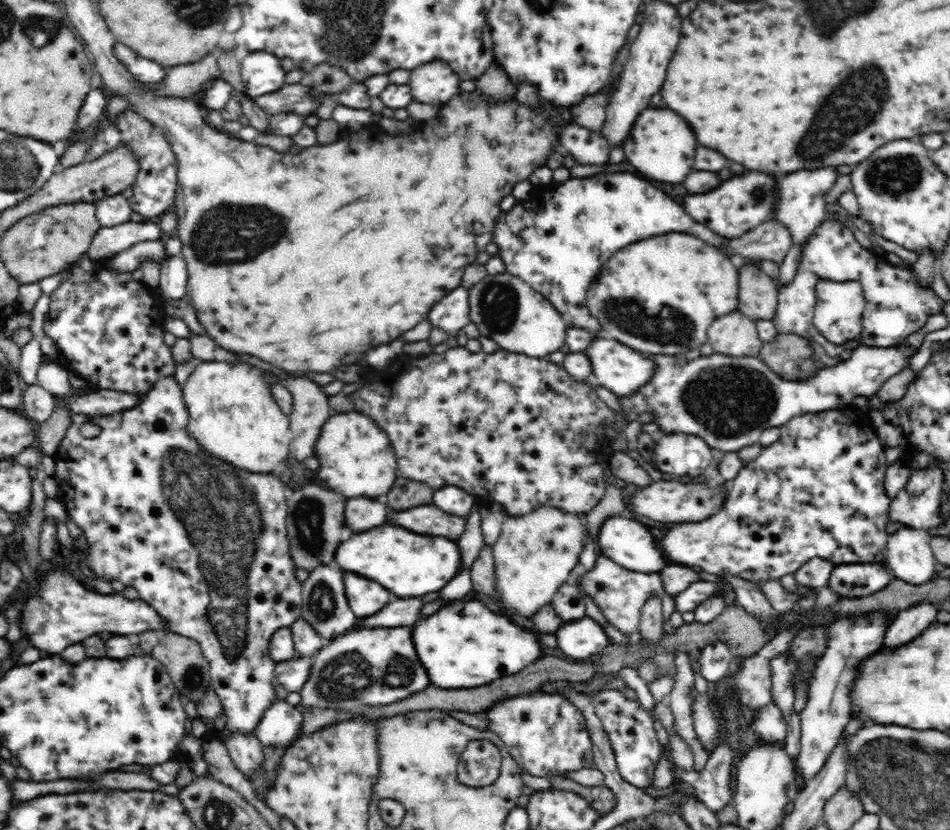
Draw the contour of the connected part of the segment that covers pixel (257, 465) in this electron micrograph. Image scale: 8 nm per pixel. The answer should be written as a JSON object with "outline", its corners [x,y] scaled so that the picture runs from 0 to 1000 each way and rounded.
{"outline":[[[219,434],[208,436],[194,460],[193,480],[198,493],[198,522],[219,547],[248,564],[274,571],[287,570],[306,548],[304,504],[286,476],[283,451],[257,436]]]}

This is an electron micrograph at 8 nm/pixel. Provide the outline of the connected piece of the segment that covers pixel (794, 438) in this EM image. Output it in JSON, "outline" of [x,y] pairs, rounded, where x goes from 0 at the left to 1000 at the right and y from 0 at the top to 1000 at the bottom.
{"outline":[[[874,494],[861,498],[851,498],[838,501],[828,511],[821,514],[822,528],[809,537],[803,539],[800,549],[783,560],[777,573],[771,577],[771,588],[766,590],[766,600],[763,601],[762,612],[757,613],[748,623],[732,630],[712,631],[701,647],[695,653],[694,660],[699,672],[705,677],[717,678],[727,684],[738,686],[759,699],[766,695],[781,698],[796,705],[798,712],[806,700],[820,700],[828,692],[836,692],[845,680],[854,672],[861,671],[874,676],[879,681],[901,678],[932,678],[932,666],[936,645],[933,643],[935,631],[935,617],[937,617],[938,602],[931,589],[931,575],[934,569],[932,536],[923,525],[914,525],[907,516],[897,511],[886,496]]]}

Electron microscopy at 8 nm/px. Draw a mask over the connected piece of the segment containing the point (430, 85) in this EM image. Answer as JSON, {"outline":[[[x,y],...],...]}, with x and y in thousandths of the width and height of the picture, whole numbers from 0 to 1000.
{"outline":[[[457,72],[432,87],[432,106],[436,120],[446,125],[465,125],[484,112],[485,95],[481,87],[465,72]]]}

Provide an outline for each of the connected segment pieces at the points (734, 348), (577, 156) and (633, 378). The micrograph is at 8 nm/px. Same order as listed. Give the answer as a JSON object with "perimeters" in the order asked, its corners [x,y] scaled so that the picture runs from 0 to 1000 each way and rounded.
{"perimeters":[[[[775,373],[759,381],[745,395],[752,424],[774,430],[798,430],[803,412],[794,386]]],[[[602,148],[591,157],[588,171],[591,182],[602,186],[602,196],[639,200],[643,178],[632,159]]],[[[642,407],[625,410],[617,422],[617,429],[622,437],[623,457],[626,457],[629,465],[633,464],[648,476],[653,483],[667,477],[686,455],[686,448],[689,447],[689,436],[685,436],[680,427]]]]}

